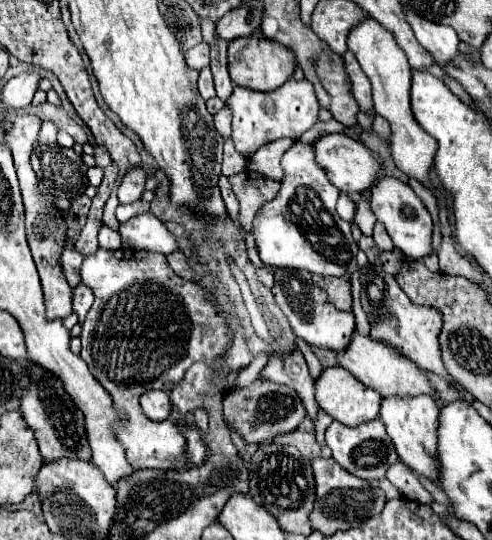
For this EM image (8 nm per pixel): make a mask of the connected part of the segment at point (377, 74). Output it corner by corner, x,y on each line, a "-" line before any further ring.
365,18
353,30
349,32
347,38
349,50
355,54
359,66
367,74
373,86
373,102
375,102
375,112
389,120
391,124
391,152
395,158
395,164
401,172
407,176
423,182
427,186
427,176
431,170
433,162
433,152
437,142
429,138
429,134
413,120
413,112
409,108
409,80
411,80
411,66
407,62
407,56
403,48
397,48
393,32
385,30
383,24
379,24
373,18

